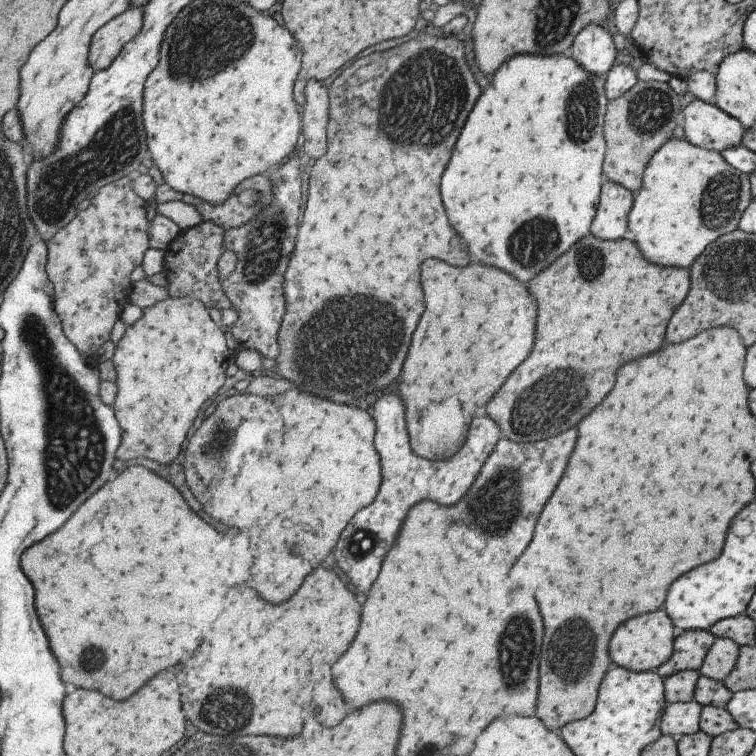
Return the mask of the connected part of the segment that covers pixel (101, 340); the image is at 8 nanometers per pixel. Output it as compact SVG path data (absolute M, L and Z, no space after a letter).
M125 176L117 182L111 182L107 184L97 192L94 197L90 200L89 206L84 211L79 211L77 216L69 222L63 230L57 232L57 234L48 242L49 254L48 254L48 275L50 276L51 282L54 284L54 291L56 294L56 311L64 321L65 334L70 340L77 346L77 348L83 352L83 354L91 359L97 358L96 350L99 350L106 341L111 340L111 334L113 334L113 328L117 324L117 320L121 318L121 312L123 312L123 306L127 306L129 294L131 294L131 274L143 265L145 254L149 250L149 221L147 220L147 204L146 198L142 197L133 184L135 182L134 176Z

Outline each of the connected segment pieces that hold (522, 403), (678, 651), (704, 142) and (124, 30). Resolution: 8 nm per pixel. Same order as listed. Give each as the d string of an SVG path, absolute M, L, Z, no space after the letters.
M626 235L619 238L615 242L609 240L599 240L595 236L585 236L581 240L581 244L577 244L577 248L573 248L573 252L567 252L565 256L561 256L561 260L557 260L551 268L547 268L547 272L541 272L541 276L537 276L537 280L533 280L531 284L531 296L537 300L539 306L539 318L537 318L537 344L529 356L529 360L525 360L525 364L521 364L521 368L517 368L517 372L513 372L513 376L509 376L509 384L505 384L505 388L501 388L501 392L497 394L497 400L493 400L493 404L489 404L489 416L493 420L497 420L497 424L501 424L503 435L509 440L517 440L517 442L537 442L537 440L545 440L557 436L559 432L575 426L589 410L593 410L603 398L605 394L611 390L613 380L615 380L615 372L631 362L637 360L639 356L647 356L651 352L657 352L663 346L663 332L667 326L667 320L671 318L673 310L683 302L685 294L689 290L689 278L685 270L679 268L657 268L647 264L645 260L641 260L639 250L635 248L635 242L630 240Z
M685 630L677 632L673 640L673 652L666 660L656 668L657 674L665 679L679 671L697 671L707 654L707 650L713 644L715 636L708 630Z
M694 99L681 114L683 137L689 144L715 152L741 144L745 134L741 122L719 110L714 103Z
M143 6L129 7L123 14L110 20L93 36L89 48L89 62L95 72L107 70L121 54L123 48L140 34L145 22Z

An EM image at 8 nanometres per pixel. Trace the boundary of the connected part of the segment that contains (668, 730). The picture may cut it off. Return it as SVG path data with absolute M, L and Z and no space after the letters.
M691 700L665 705L661 716L661 735L678 738L698 731L699 714L702 706Z

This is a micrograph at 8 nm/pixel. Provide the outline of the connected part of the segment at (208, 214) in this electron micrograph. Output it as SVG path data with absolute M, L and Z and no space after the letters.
M267 174L244 180L223 204L211 204L193 195L183 195L182 200L197 208L205 222L239 228L273 202L273 182Z

